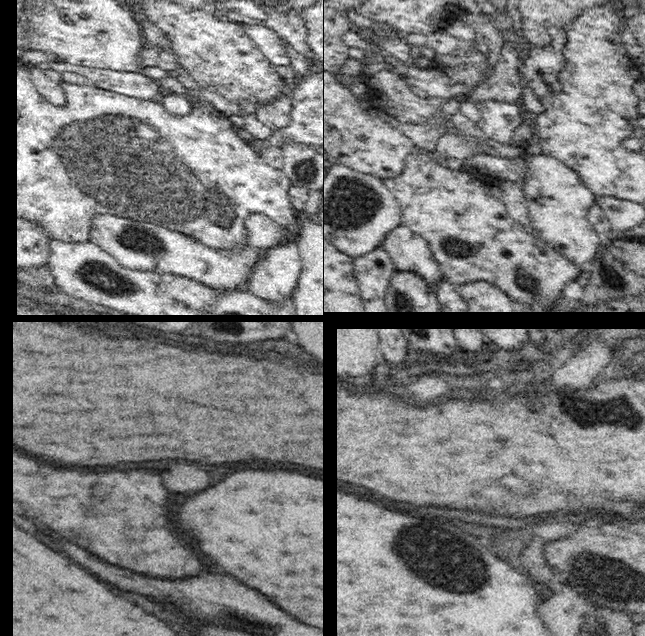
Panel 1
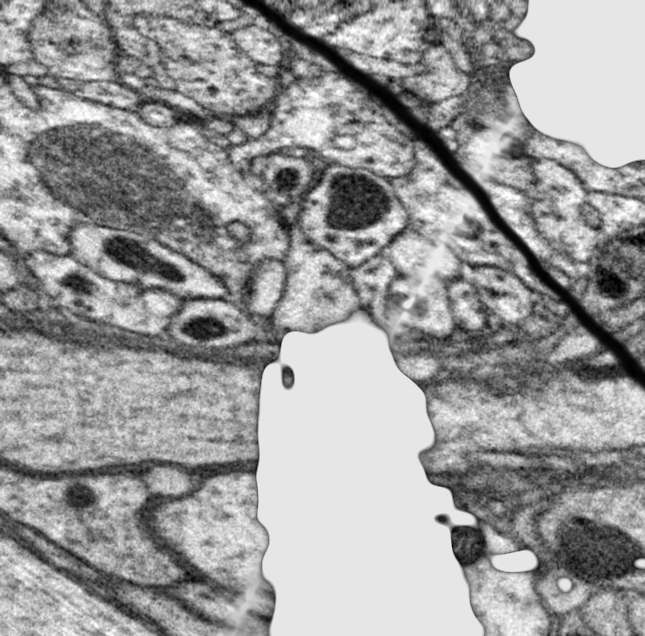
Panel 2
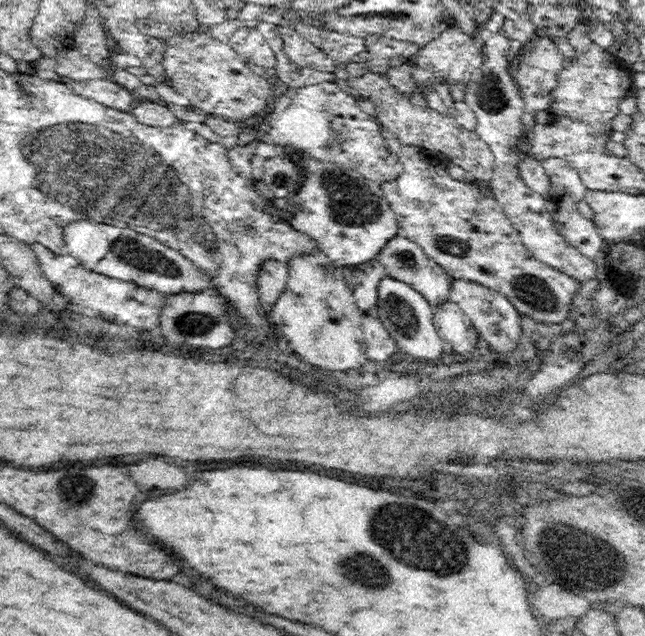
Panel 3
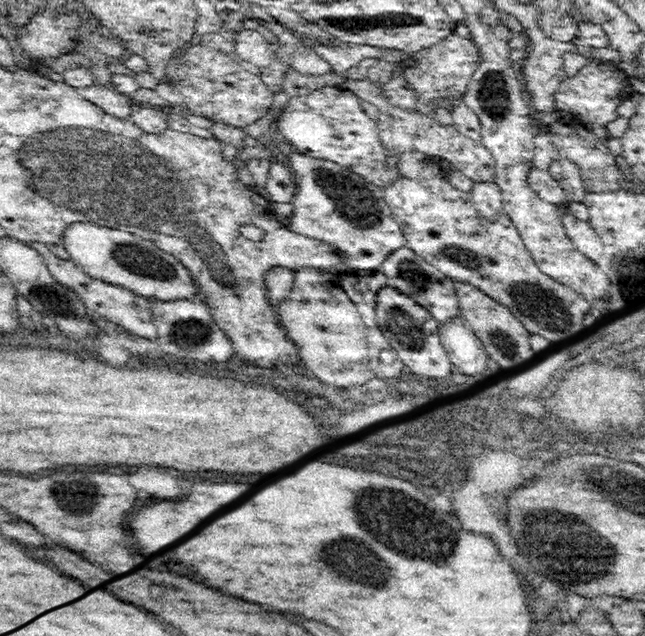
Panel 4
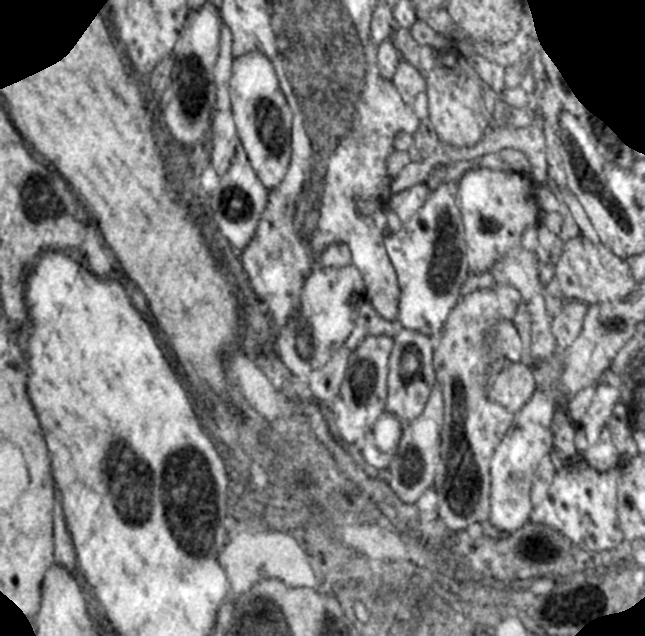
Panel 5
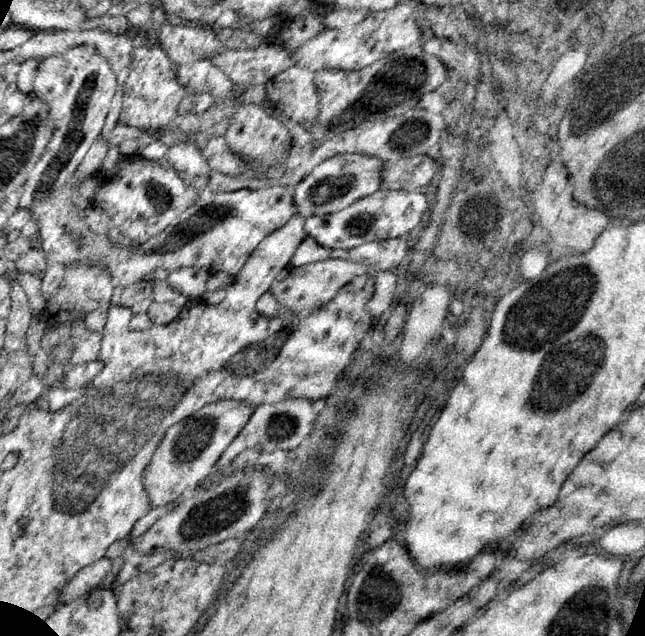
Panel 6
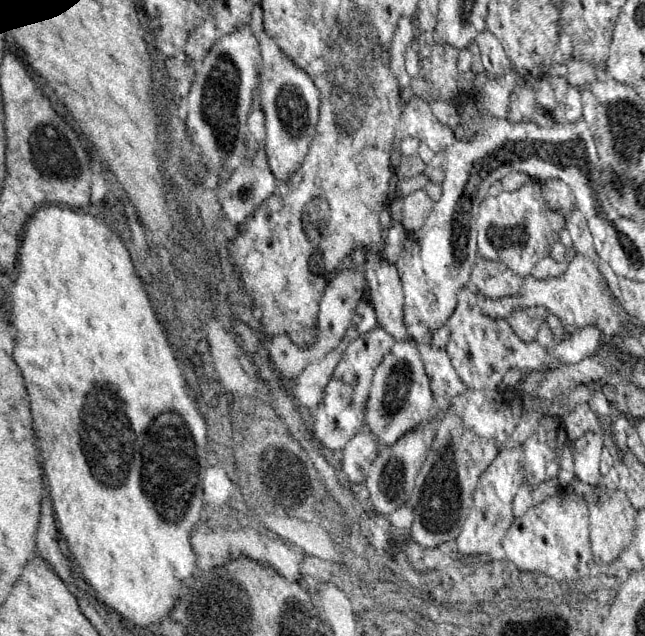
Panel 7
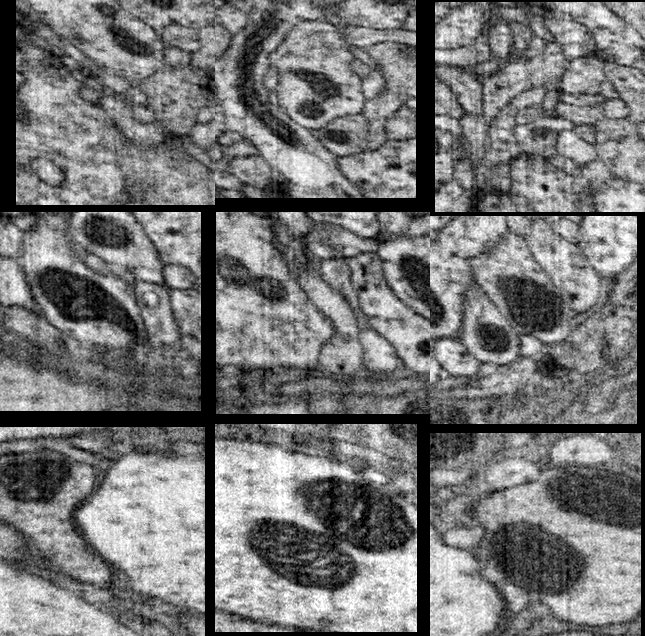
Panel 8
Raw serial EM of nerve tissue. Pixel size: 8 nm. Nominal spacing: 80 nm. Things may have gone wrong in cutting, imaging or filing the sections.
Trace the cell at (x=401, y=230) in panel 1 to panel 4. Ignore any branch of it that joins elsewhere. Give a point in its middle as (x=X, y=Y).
(x=406, y=272)

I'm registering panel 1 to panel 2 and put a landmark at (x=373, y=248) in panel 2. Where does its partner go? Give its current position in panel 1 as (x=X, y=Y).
(x=370, y=244)

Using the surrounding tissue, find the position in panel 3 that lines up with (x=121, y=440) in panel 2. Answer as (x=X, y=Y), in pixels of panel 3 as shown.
(x=123, y=434)

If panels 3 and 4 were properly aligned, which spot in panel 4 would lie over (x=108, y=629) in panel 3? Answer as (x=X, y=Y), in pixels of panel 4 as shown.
(x=104, y=622)

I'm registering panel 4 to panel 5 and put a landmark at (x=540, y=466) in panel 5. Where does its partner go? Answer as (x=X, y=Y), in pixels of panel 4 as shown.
(x=571, y=229)

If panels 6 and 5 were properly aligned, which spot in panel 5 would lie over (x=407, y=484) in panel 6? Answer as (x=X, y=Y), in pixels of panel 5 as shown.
(x=117, y=278)

